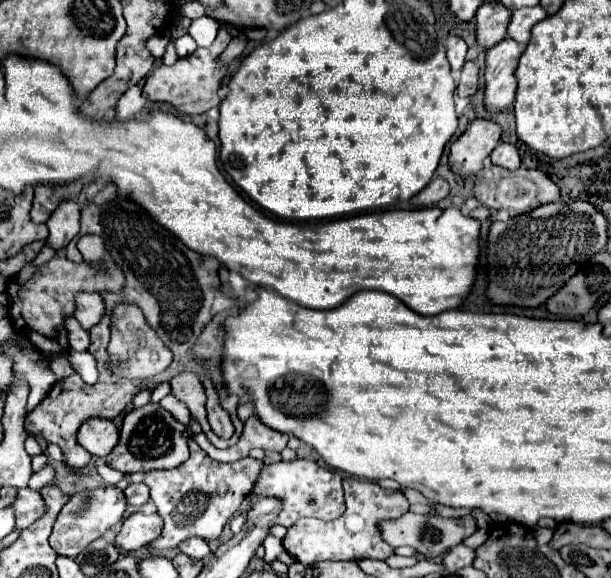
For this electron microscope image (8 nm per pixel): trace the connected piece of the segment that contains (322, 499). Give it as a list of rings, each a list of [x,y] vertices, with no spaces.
[[[293,458],[289,462],[277,462],[277,464],[263,464],[263,470],[251,490],[251,502],[249,508],[261,500],[261,498],[279,498],[283,502],[281,514],[275,518],[277,522],[297,522],[303,516],[319,518],[319,520],[335,520],[345,512],[345,500],[341,476],[331,470],[323,468],[313,460],[305,458]]]

